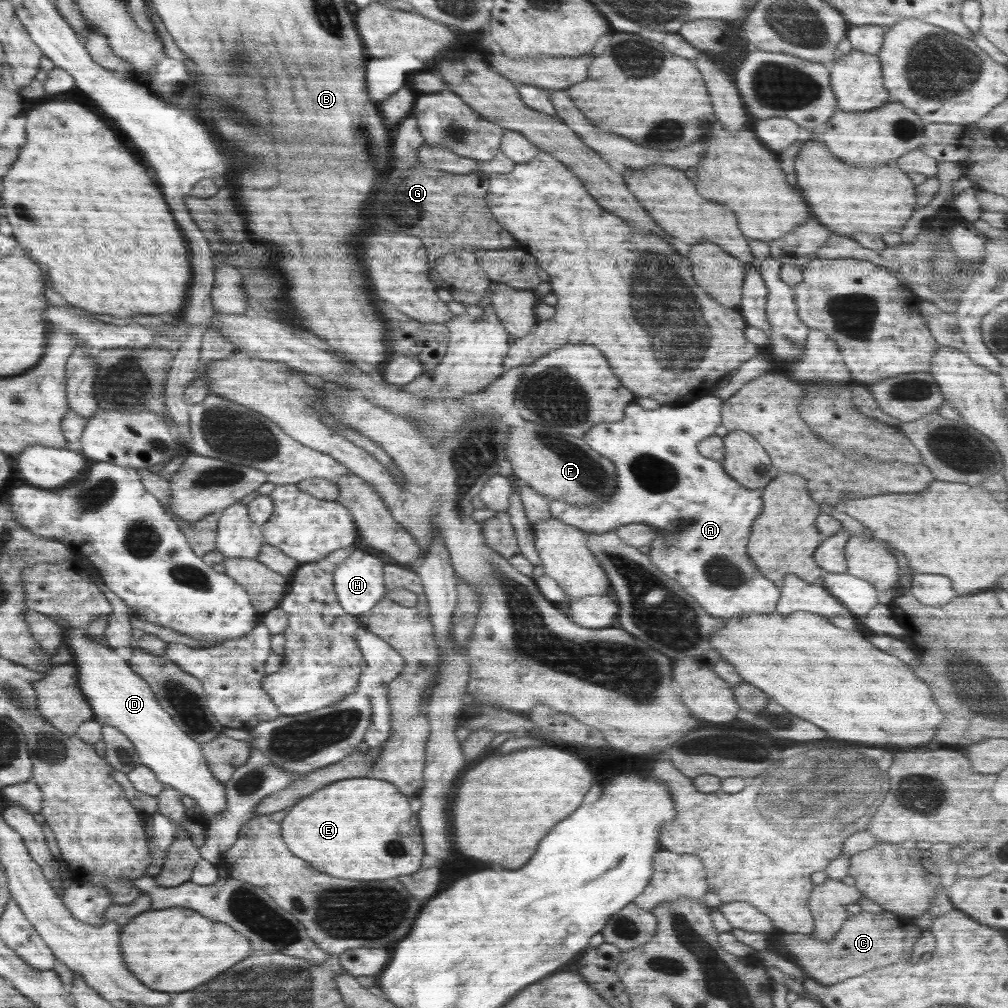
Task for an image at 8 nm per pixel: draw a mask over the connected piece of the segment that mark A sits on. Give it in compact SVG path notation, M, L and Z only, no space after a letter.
M709 394L690 403L662 405L655 410L646 410L638 404L628 405L624 418L592 426L592 430L582 436L592 450L609 458L616 467L615 491L599 505L572 506L564 499L548 499L551 516L586 533L604 534L636 522L649 524L660 535L646 549L654 566L676 580L708 614L738 618L745 615L744 612L774 612L781 588L758 570L747 553L752 523L763 509L761 489L744 488L722 468L719 460L708 458L697 449L699 442L721 425L722 404L720 398Z

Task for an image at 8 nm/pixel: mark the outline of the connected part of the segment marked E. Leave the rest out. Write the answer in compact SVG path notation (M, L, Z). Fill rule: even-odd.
M370 776L332 782L324 788L316 789L316 792L312 791L310 796L302 798L291 807L288 816L281 822L281 835L294 856L310 862L316 870L336 878L388 881L394 876L415 874L425 863L426 854L419 816L412 812L410 798L390 782L382 782Z

